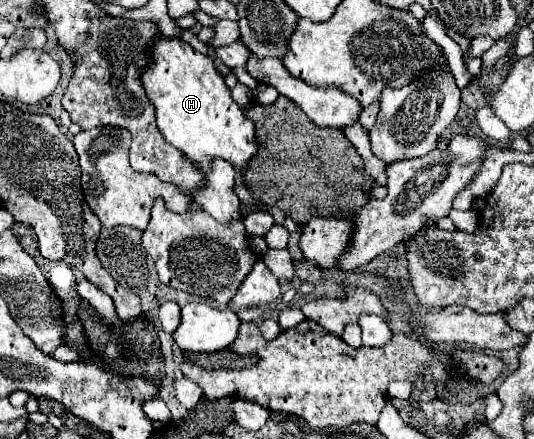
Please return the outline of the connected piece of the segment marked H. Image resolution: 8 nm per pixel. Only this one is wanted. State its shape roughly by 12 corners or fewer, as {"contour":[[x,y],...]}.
{"contour":[[160,36],[142,72],[164,140],[240,174],[254,122],[208,56]]}

